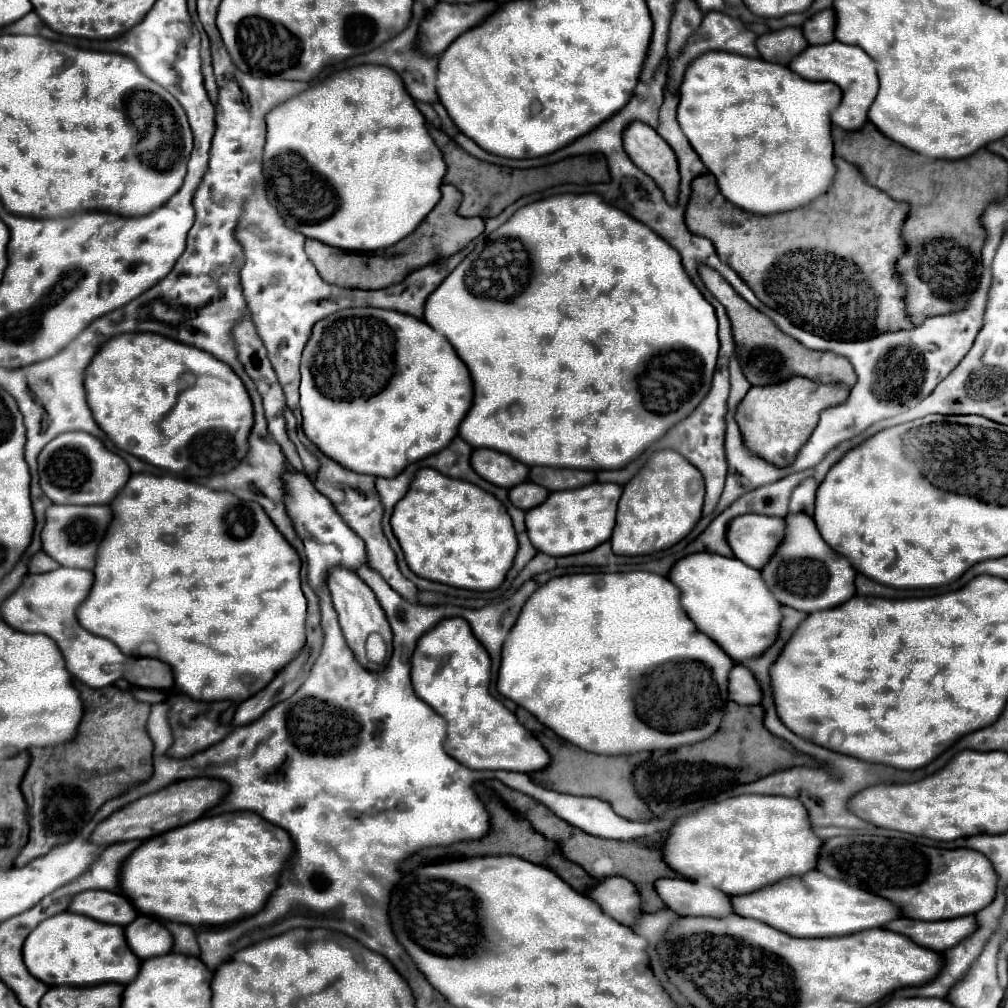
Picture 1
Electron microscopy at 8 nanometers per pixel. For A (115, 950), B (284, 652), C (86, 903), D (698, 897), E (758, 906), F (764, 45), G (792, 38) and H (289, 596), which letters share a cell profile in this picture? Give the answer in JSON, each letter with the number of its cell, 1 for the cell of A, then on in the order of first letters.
{"A":1,"B":2,"C":3,"D":4,"E":5,"F":6,"G":6,"H":2}

